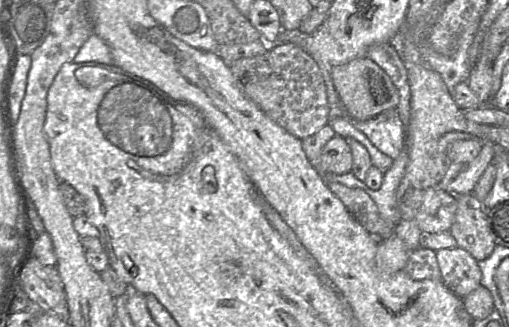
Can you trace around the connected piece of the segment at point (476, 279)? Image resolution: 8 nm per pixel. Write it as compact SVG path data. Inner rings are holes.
M461 247L436 250L436 258L445 285L462 299L481 285L481 270L477 261Z

